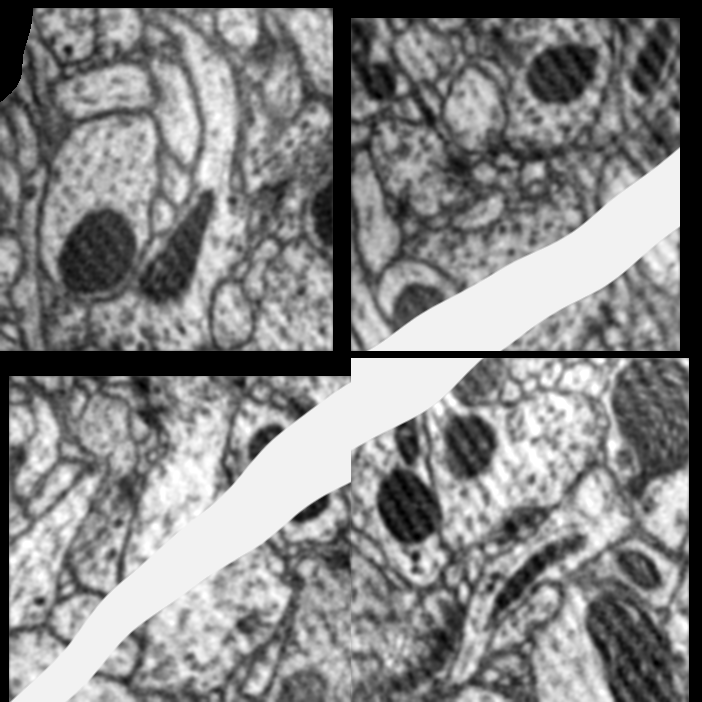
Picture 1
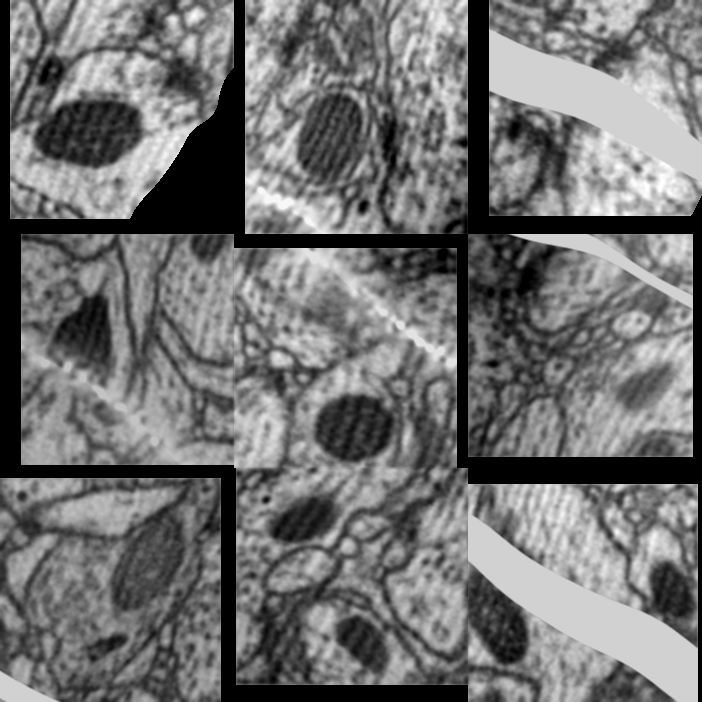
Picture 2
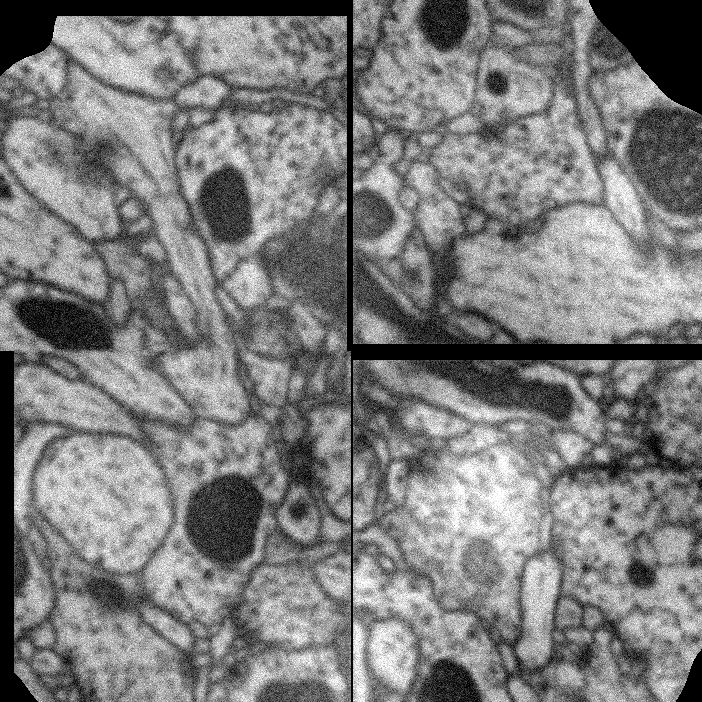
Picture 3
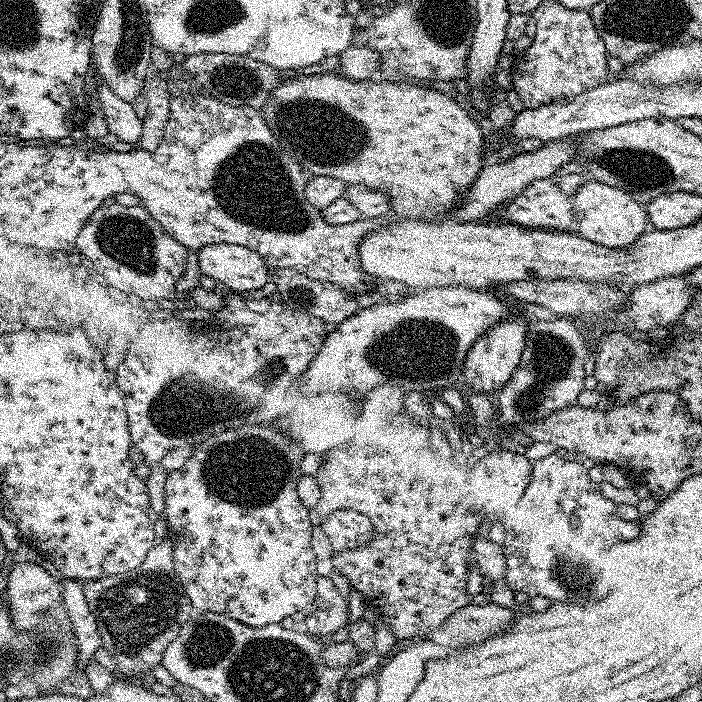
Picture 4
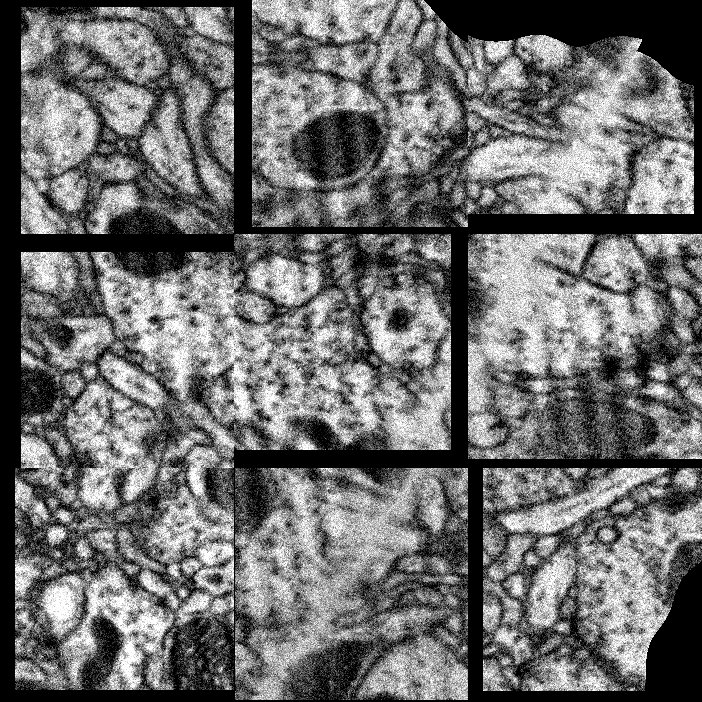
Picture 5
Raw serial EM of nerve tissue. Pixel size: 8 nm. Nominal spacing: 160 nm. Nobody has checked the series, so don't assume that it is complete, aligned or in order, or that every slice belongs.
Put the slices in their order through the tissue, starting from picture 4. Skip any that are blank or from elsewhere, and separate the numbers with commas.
4, 1, 5, 2, 3

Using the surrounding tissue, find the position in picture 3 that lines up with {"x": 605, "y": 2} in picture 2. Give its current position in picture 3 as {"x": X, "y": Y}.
{"x": 241, "y": 696}

